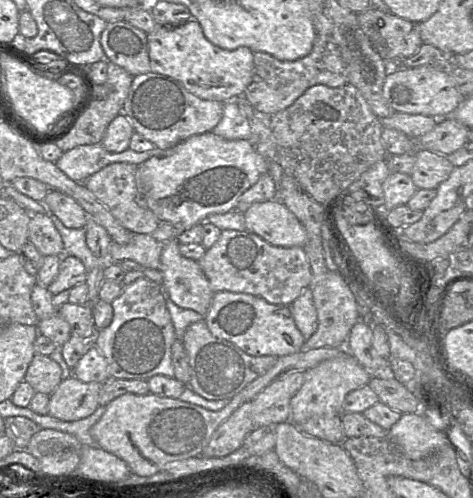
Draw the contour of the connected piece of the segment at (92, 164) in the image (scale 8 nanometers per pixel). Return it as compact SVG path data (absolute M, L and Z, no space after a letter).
M96 143L76 146L63 152L55 164L70 179L84 182L89 176L111 163L125 162L138 166L162 151L164 150L156 147L145 152L136 152L128 148L123 152L112 153L107 151L101 143Z

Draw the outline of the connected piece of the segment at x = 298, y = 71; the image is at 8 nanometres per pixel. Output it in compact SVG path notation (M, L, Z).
M317 34L311 52L300 59L282 61L265 52L253 52L253 57L253 76L243 97L260 113L273 115L284 110L314 85L339 88L349 83L346 64L338 46Z

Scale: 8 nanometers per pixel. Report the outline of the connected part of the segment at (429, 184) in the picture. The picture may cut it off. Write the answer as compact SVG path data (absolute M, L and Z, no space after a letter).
M417 147L411 178L418 189L437 189L454 170L447 156Z

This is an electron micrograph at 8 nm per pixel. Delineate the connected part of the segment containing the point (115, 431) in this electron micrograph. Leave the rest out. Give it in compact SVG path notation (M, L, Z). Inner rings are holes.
M126 393L107 404L104 414L90 429L95 445L123 460L131 473L149 477L166 464L200 456L214 431L245 402L242 393L236 394L219 411L148 393Z

